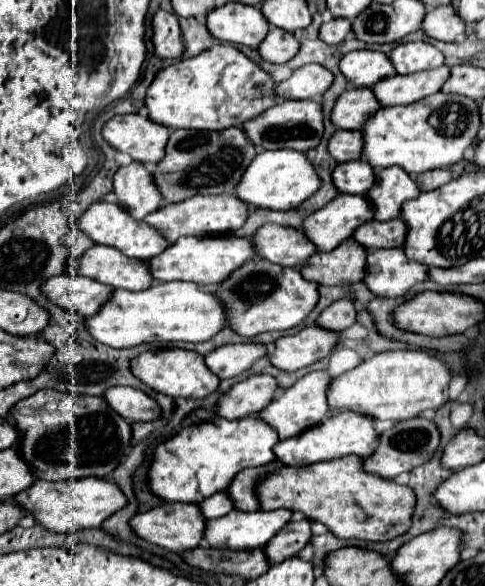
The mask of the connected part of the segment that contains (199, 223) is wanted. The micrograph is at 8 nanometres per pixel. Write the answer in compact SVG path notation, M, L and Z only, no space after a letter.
M195 195L181 203L163 205L155 213L147 215L145 221L155 229L159 229L171 243L175 243L179 237L185 235L205 237L205 235L235 233L247 221L247 217L249 217L249 205L243 205L243 201L239 201L233 195Z

